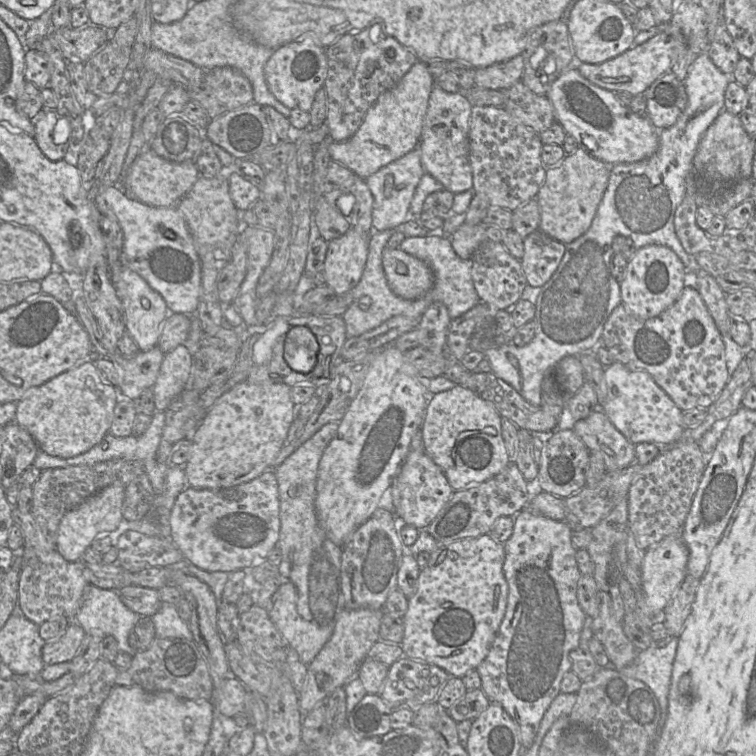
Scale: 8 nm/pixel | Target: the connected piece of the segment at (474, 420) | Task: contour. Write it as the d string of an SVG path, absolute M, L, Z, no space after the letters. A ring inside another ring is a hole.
M453 388L431 395L421 425L425 452L441 468L454 491L483 483L499 474L510 462L502 436L502 417L495 407L469 388ZM493 427L496 435L481 430Z

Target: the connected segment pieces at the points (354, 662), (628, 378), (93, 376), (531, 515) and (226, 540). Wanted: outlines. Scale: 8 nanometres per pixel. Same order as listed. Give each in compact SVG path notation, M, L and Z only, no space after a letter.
M344 608L336 621L333 633L316 657L307 665L304 686L298 692L299 708L306 714L338 687L344 687L357 672L370 648L379 640L379 630L384 610L370 608Z
M616 361L604 367L604 378L607 396L603 412L631 443L650 442L667 447L682 436L685 430L683 411L645 370L634 370Z
M93 351L89 358L47 381L16 403L15 422L31 434L40 450L51 456L78 456L99 444L109 433L120 394L117 387L103 380L93 361L94 355Z
M527 507L515 515L513 533L503 543L503 571L508 583L506 611L488 654L476 670L481 678L481 689L490 702L500 704L518 724L522 750L531 747L546 710L561 693L561 681L572 667L571 651L579 646L586 619L577 599L582 574L576 562L577 549L571 542L571 533L565 521L555 521Z
M273 468L251 481L230 488L187 487L177 496L170 515L170 537L174 545L185 561L208 572L249 571L256 564L266 561L271 550L277 547L280 526L279 489Z

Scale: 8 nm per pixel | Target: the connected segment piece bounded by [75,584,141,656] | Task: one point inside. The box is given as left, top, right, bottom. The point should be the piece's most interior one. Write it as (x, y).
(101, 612)

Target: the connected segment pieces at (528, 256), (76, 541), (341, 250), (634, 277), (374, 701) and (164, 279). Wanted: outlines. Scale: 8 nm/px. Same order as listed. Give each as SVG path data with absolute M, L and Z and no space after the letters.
M536 230L524 238L521 266L527 283L540 289L555 273L565 252L565 244Z
M110 485L92 495L76 508L67 512L60 521L56 541L56 550L68 562L76 562L92 542L101 535L109 535L116 531L123 519L122 506L125 497L125 486Z
M351 227L341 237L328 242L323 272L326 285L331 287L336 295L350 292L359 283L368 256L369 235L360 233Z
M657 244L639 248L628 260L624 278L620 282L621 303L637 319L654 318L678 299L685 287L685 275L682 261L670 248Z
M366 694L346 716L345 725L358 738L384 735L390 730L393 711L378 694Z
M120 186L99 187L95 198L101 215L114 212L123 232L122 262L139 274L148 285L165 300L170 313L195 315L201 293L201 263L191 233L177 207L153 207L132 195L127 195Z

